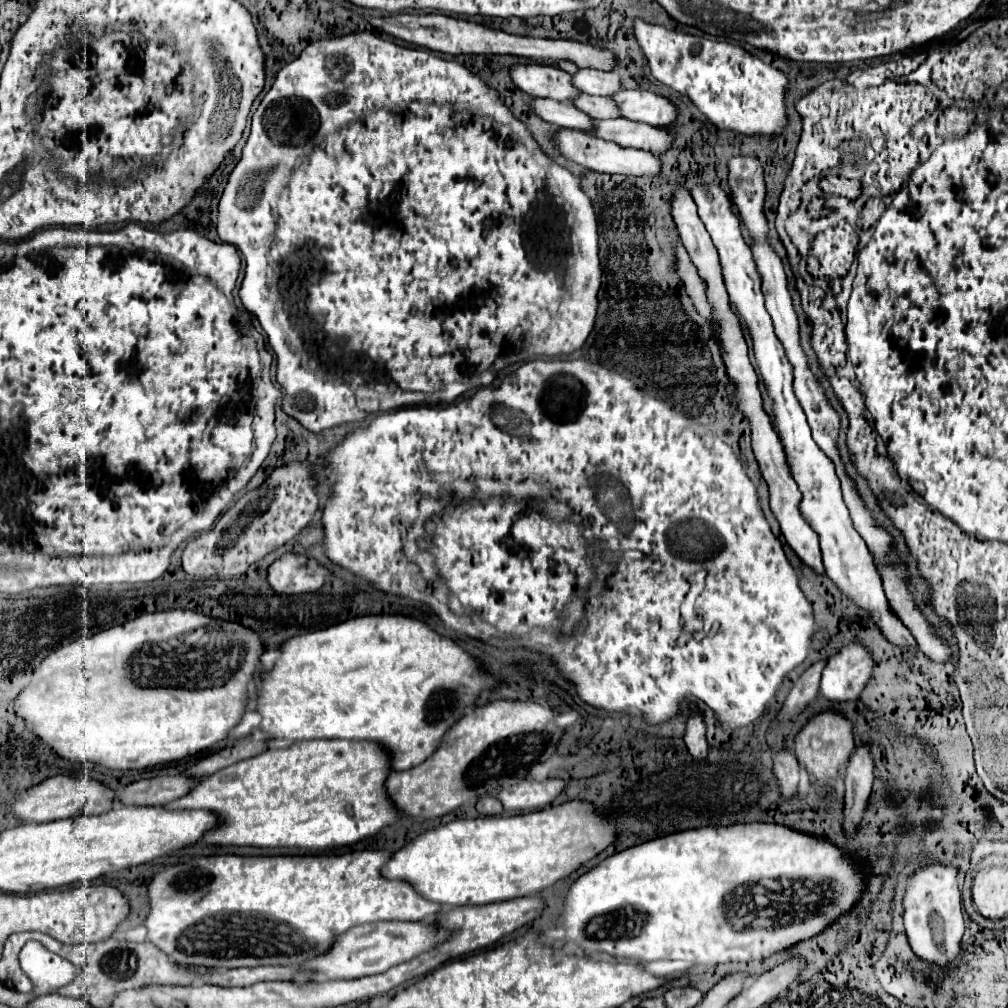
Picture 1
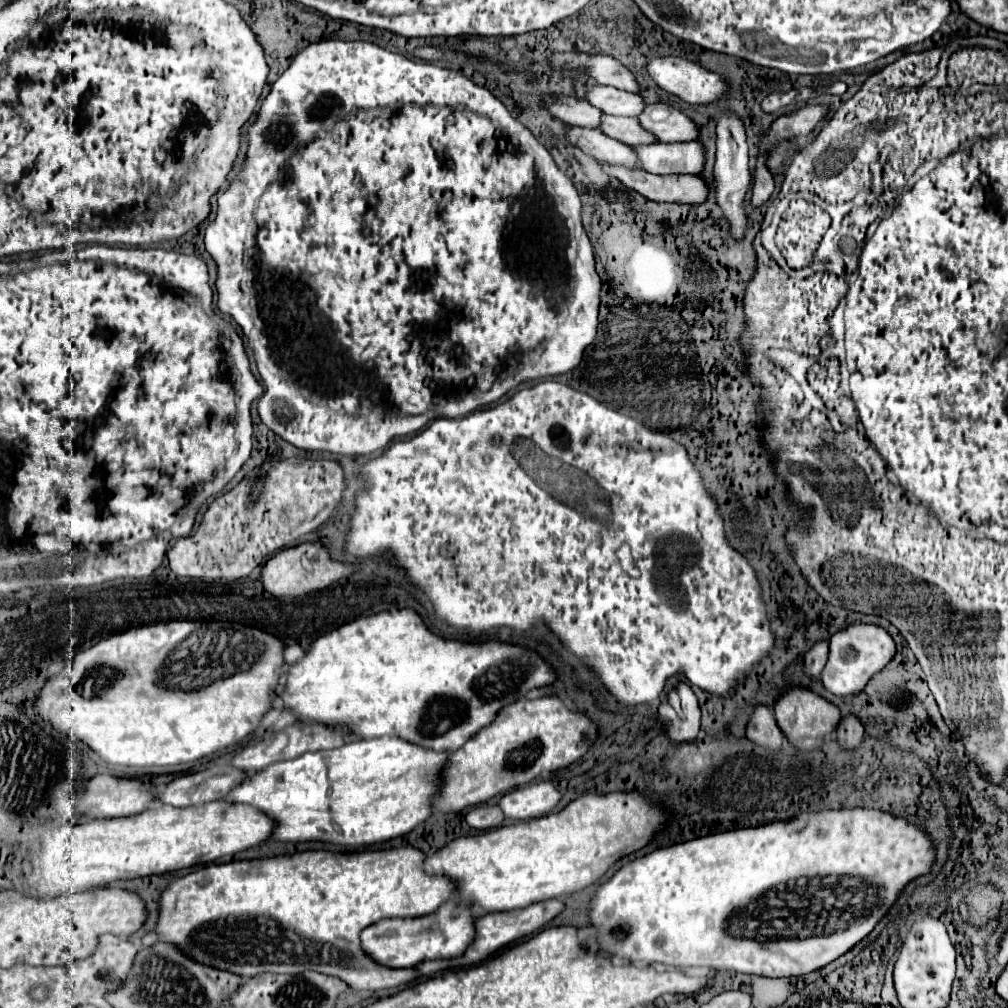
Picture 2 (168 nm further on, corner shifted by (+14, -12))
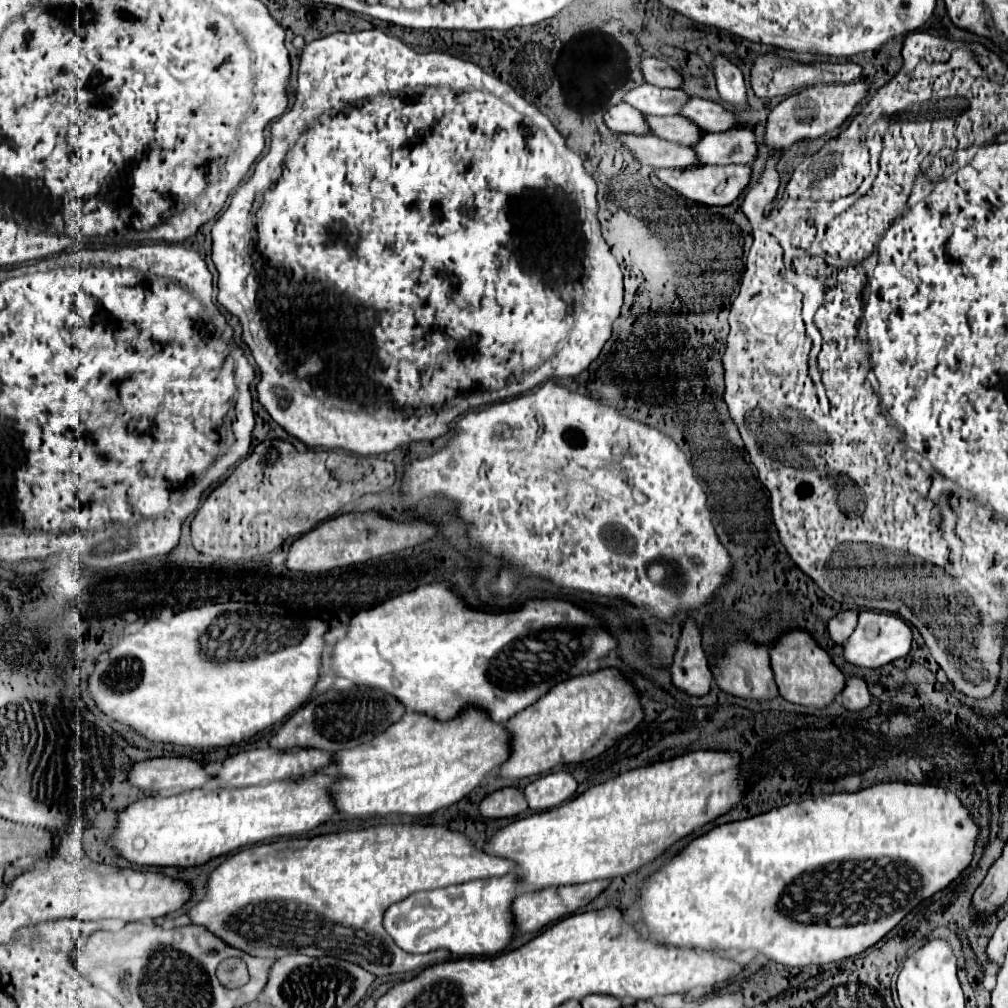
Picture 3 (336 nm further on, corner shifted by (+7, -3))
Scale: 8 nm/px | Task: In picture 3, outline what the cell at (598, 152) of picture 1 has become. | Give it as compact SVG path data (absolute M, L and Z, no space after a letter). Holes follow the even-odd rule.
M699 165L699 167L687 167L687 169L657 169L655 175L691 201L699 201L705 205L729 205L749 185L751 167L749 165L713 165L713 167Z

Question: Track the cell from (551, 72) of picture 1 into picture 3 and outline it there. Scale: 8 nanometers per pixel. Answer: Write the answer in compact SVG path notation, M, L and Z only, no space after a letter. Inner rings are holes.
M621 103L605 111L605 123L615 133L631 133L631 135L649 135L649 125L645 123L645 115L631 107L629 103Z

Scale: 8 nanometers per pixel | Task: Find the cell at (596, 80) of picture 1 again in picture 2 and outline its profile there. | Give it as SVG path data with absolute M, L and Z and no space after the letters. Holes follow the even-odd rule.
M590 86L584 96L594 108L612 116L638 116L644 102L638 94L624 92L612 86Z

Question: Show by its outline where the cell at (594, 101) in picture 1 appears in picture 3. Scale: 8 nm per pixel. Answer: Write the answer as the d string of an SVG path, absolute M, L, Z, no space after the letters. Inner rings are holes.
M647 115L647 121L651 125L653 135L681 145L693 145L697 143L697 137L701 139L701 133L705 133L691 119L685 119L681 115L671 115L671 117Z

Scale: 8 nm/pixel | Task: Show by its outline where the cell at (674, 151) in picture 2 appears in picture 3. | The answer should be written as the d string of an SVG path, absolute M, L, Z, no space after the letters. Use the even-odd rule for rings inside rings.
M735 129L725 133L705 133L695 145L701 165L731 165L753 163L759 155L759 145L753 129Z

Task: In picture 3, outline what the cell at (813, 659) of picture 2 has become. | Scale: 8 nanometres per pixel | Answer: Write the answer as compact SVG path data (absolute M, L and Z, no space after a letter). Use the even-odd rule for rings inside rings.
M841 611L829 621L829 635L835 643L845 643L849 635L855 631L859 611Z

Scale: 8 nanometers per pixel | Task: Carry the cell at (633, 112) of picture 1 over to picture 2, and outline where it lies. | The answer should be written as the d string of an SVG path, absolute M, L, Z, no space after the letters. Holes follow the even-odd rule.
M648 104L636 118L660 142L690 142L698 136L698 126L668 104Z

